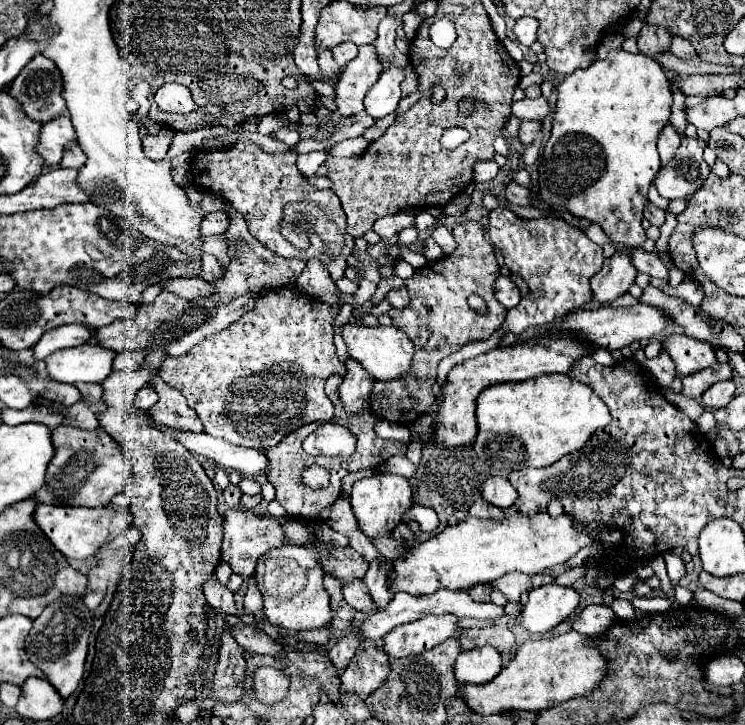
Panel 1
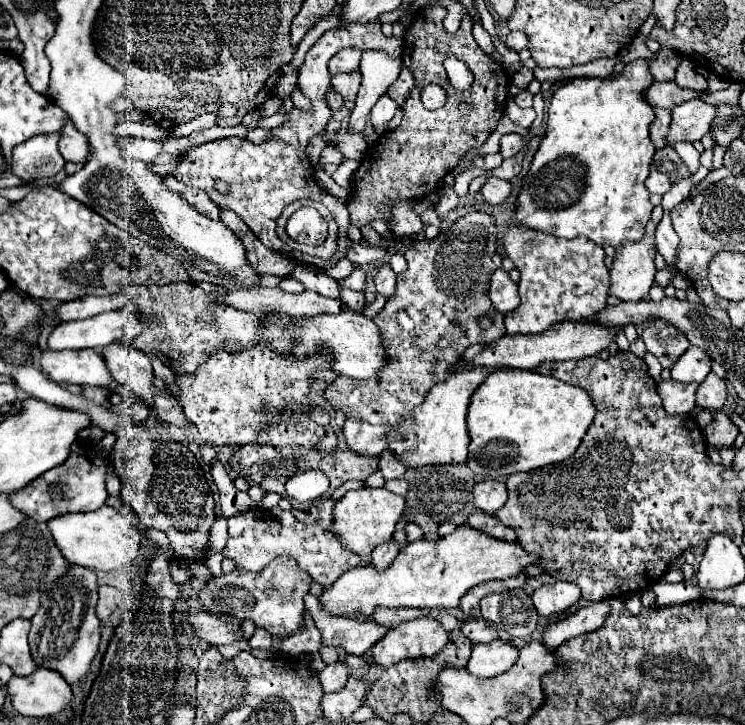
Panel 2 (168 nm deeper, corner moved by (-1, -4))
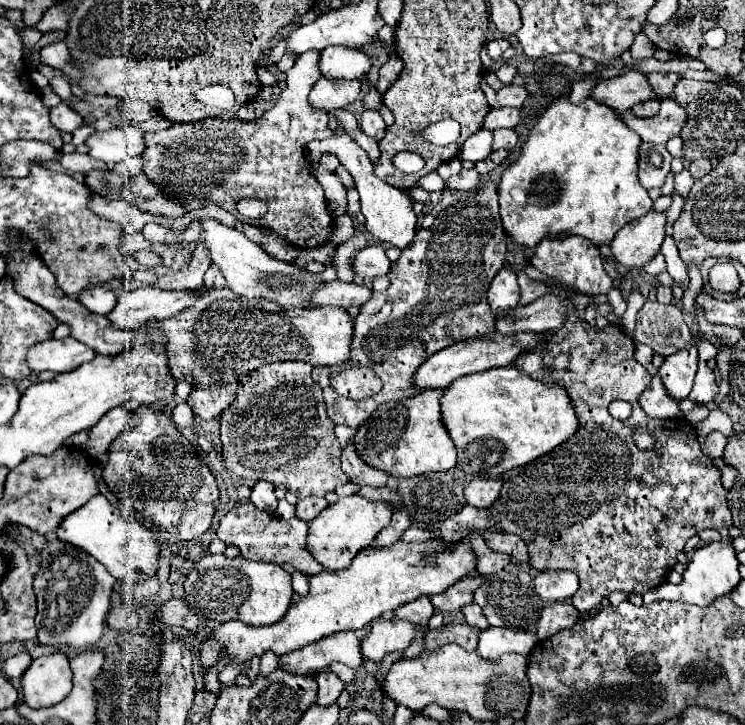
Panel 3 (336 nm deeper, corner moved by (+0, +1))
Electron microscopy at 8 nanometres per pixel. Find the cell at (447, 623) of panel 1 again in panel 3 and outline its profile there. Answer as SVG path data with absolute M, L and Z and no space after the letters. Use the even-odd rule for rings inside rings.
M392 618L392 620L374 620L370 630L360 636L360 652L372 662L380 662L386 654L394 650L406 650L416 636L416 626Z

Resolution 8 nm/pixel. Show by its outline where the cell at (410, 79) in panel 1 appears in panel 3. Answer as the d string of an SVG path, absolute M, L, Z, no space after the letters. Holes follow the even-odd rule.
M392 55L382 68L380 68L376 84L376 90L380 94L384 94L390 88L390 84L398 79L400 72L402 72L402 66L404 66L402 59L397 55Z

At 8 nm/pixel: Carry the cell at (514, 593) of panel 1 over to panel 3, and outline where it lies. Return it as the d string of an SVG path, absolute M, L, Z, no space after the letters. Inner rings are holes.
M470 574L462 580L458 580L456 584L452 584L446 592L442 594L436 594L430 598L430 602L434 604L436 610L440 612L456 612L460 610L464 604L472 602L472 592L484 582L482 576L476 576L476 574Z

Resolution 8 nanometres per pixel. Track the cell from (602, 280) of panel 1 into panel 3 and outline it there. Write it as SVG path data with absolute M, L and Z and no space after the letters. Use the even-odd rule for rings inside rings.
M650 210L646 216L628 222L612 240L612 254L618 262L628 266L638 278L638 270L644 268L648 260L652 260L662 246L666 226L666 212Z

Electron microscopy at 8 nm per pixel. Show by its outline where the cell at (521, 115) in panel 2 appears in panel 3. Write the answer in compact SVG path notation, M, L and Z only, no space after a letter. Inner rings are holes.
M490 108L490 112L484 116L482 130L496 130L496 128L514 128L520 124L522 116L518 108Z

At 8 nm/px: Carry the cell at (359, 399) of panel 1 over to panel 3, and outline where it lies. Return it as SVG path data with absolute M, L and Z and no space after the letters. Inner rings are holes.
M352 442L348 444L340 460L342 460L342 472L348 476L348 482L358 484L358 486L372 486L372 488L386 486L388 476L376 468L368 468L368 464L364 464L360 456L356 456Z

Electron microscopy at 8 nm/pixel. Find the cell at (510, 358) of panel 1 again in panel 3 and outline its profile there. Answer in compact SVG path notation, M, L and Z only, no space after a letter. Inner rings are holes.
M424 390L408 400L384 402L356 430L352 444L358 456L372 468L394 478L412 478L426 472L442 472L456 466L456 446L440 420L440 396L444 390Z

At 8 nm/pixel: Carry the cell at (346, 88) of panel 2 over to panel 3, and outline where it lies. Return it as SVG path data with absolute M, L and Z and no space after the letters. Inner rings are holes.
M320 78L314 84L308 102L312 108L330 114L338 108L348 108L358 96L360 96L360 80L350 80L348 84L332 84L332 80Z

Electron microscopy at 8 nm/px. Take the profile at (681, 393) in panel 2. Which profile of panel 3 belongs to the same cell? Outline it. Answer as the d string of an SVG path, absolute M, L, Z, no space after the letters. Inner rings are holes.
M656 374L650 386L638 396L638 404L650 418L678 418L680 416L678 400L672 400L672 396L664 392L660 374Z

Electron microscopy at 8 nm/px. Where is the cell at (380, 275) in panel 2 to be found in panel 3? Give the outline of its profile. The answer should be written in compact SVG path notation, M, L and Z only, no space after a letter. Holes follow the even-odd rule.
M372 244L362 248L354 258L354 272L364 278L378 278L386 276L390 270L390 260L384 254L384 248L380 244Z

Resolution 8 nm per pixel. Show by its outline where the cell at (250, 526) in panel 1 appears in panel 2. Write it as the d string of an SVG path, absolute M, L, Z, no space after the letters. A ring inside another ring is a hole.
M253 509L247 513L239 513L227 519L229 525L229 539L225 549L221 551L223 557L233 559L239 569L245 571L261 571L265 565L269 565L277 555L289 555L297 559L301 569L305 569L321 587L333 585L345 571L353 567L365 567L369 561L365 557L359 557L327 529L321 525L305 525L297 523L295 527L283 527L269 511Z

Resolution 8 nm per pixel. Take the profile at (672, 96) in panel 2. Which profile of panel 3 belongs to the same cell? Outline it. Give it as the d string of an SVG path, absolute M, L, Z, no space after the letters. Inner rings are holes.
M628 70L616 78L598 80L596 86L590 90L590 96L596 102L606 104L608 108L616 108L616 112L630 110L634 104L656 98L648 88L646 76L636 70Z

